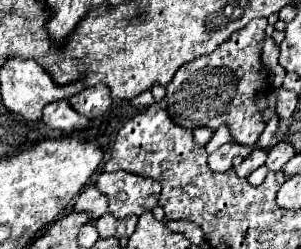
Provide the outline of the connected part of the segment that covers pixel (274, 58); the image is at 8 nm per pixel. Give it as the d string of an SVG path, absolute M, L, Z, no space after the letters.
M268 37L266 43L264 43L264 49L262 49L262 63L266 63L268 69L272 69L272 67L278 65L278 45L274 43L272 37Z

